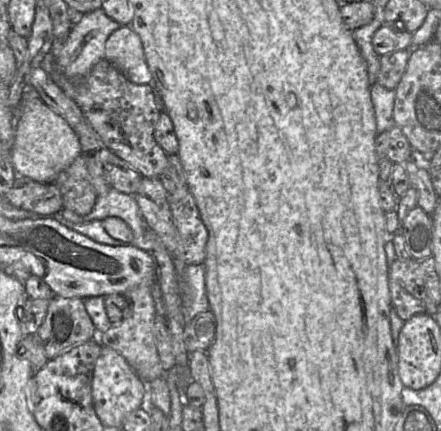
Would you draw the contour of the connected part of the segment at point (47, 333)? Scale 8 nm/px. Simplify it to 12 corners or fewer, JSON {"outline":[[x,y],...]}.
{"outline":[[57,295],[35,335],[51,360],[95,339],[84,299]]}

